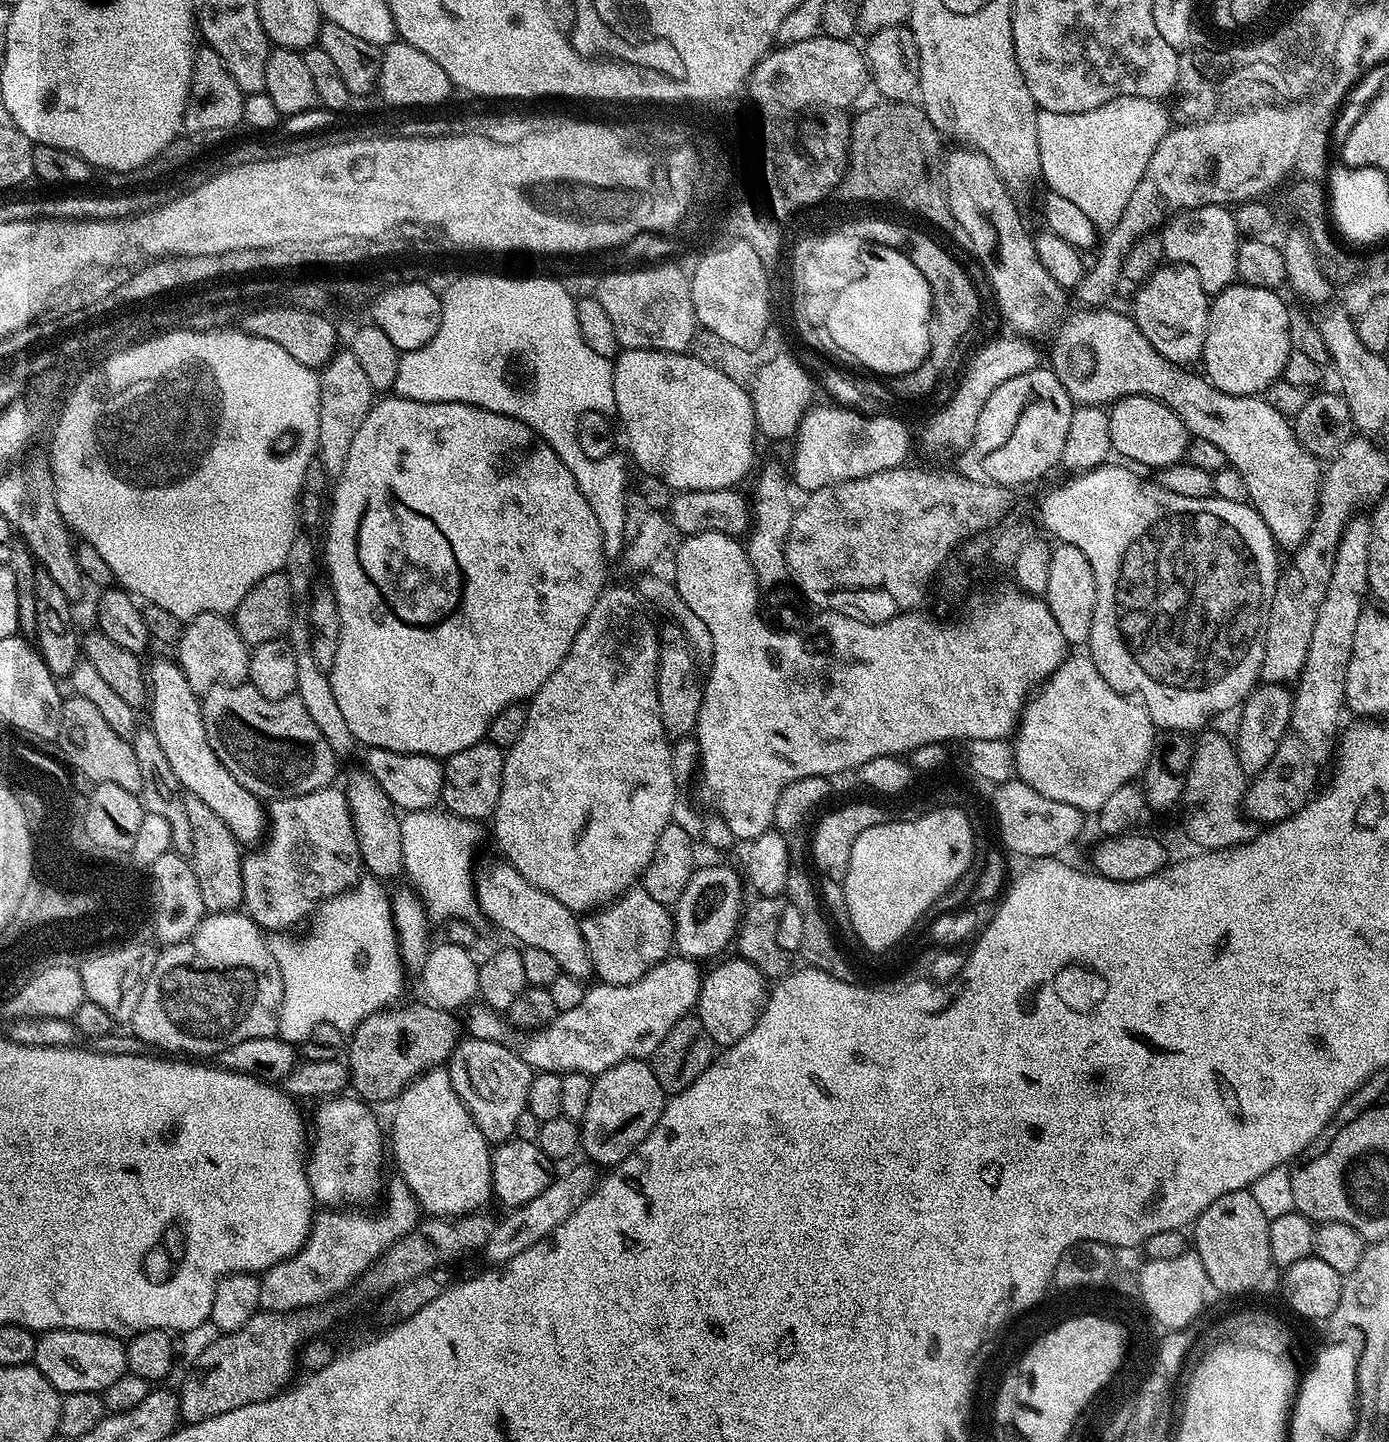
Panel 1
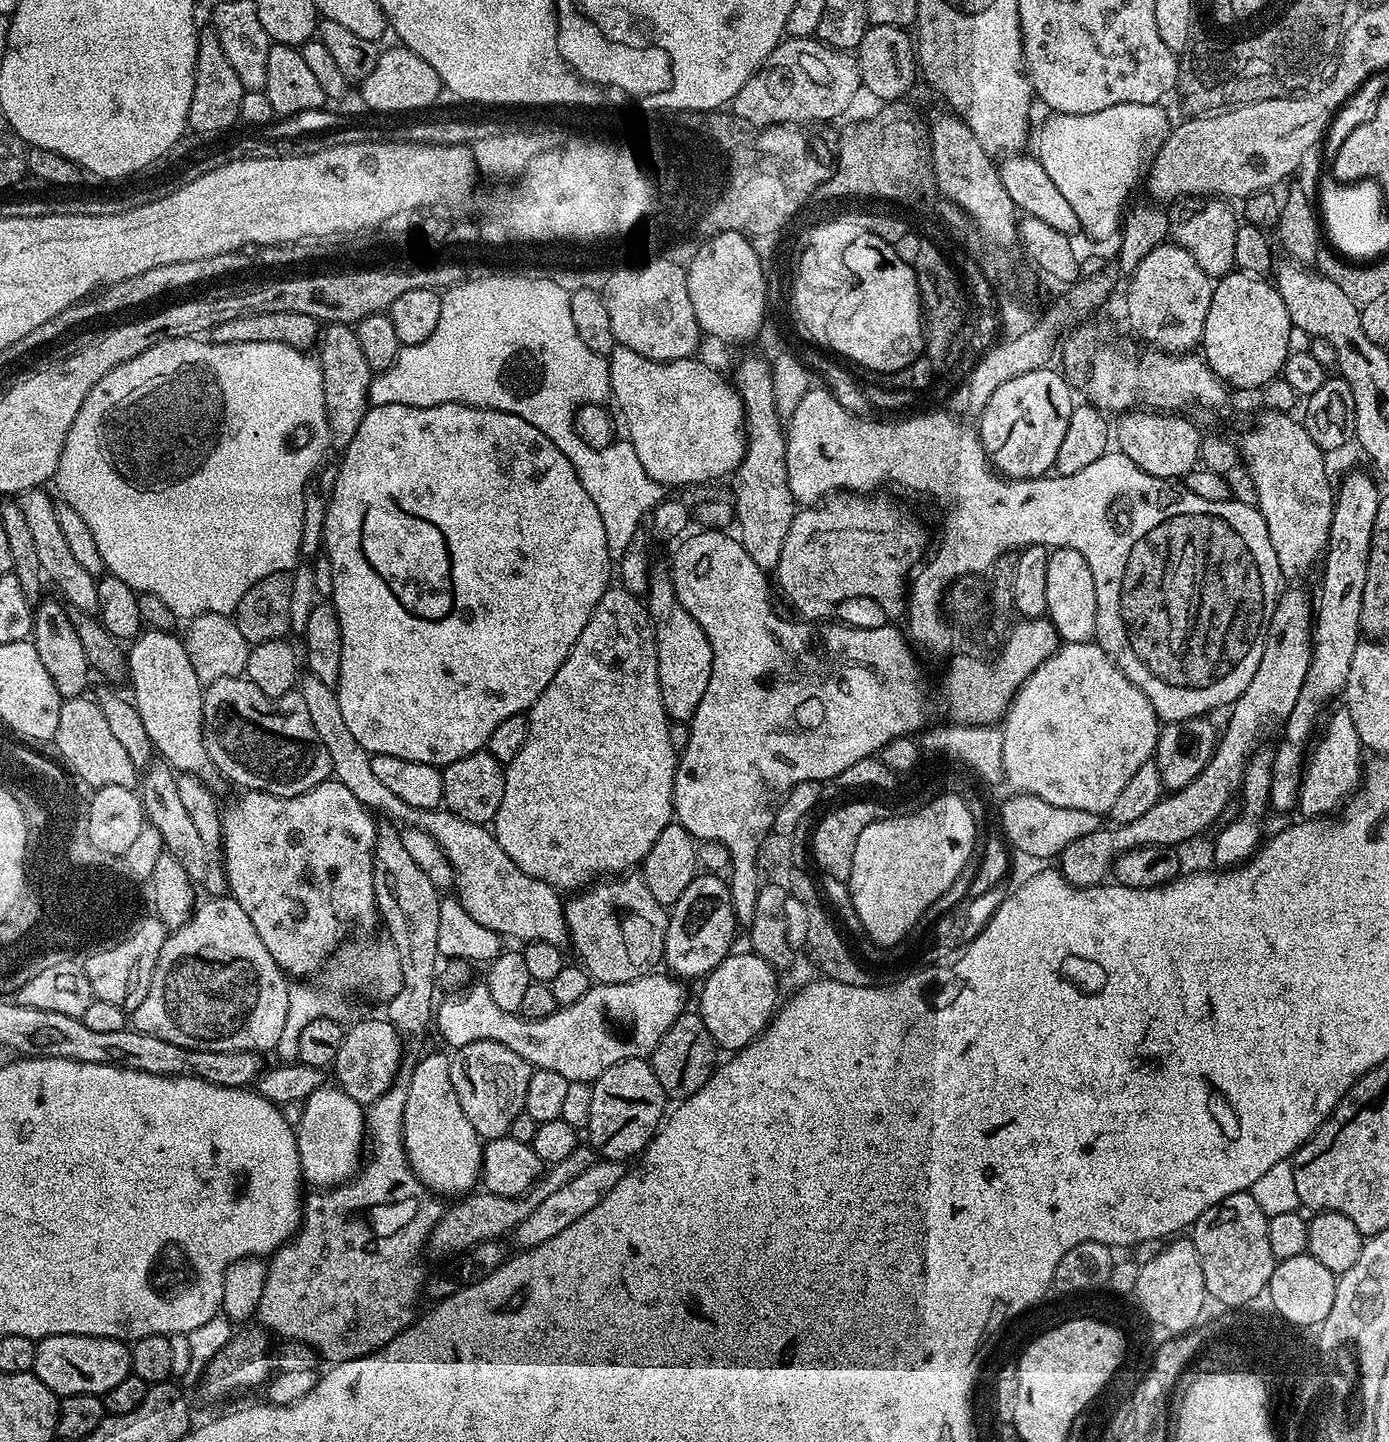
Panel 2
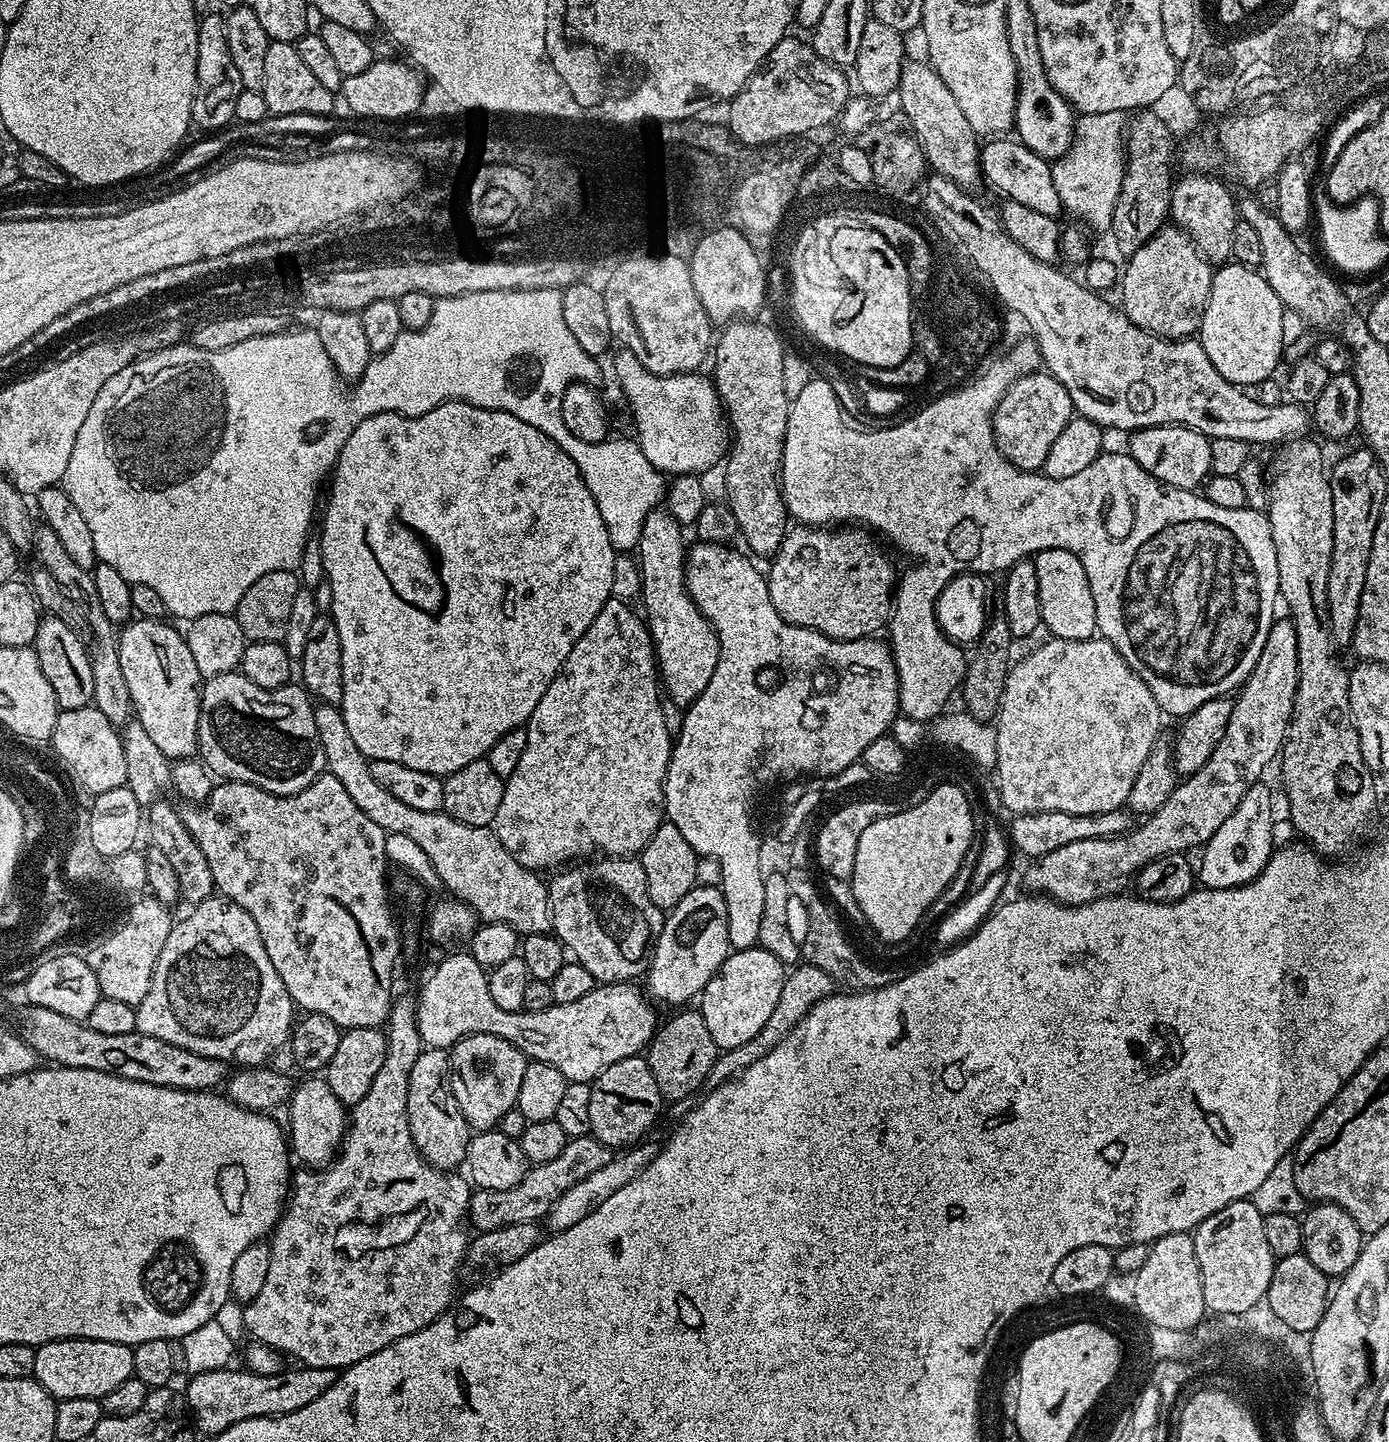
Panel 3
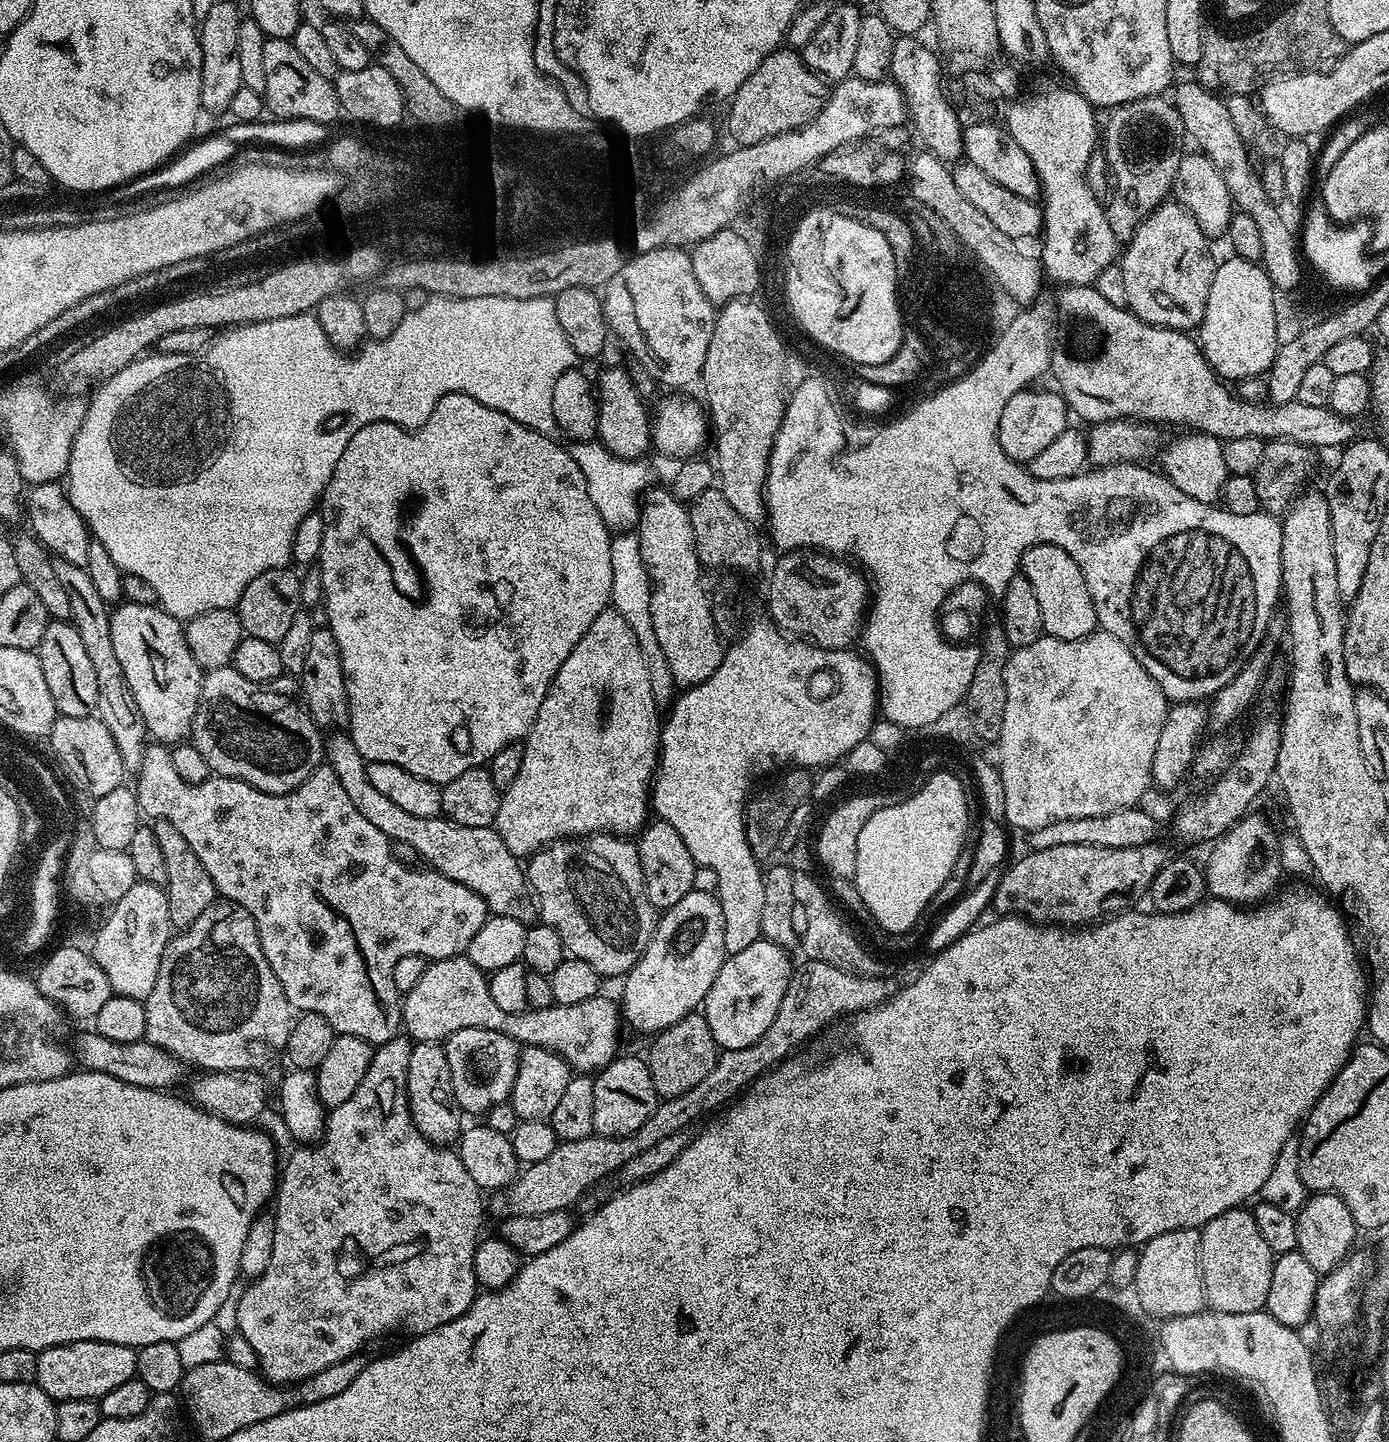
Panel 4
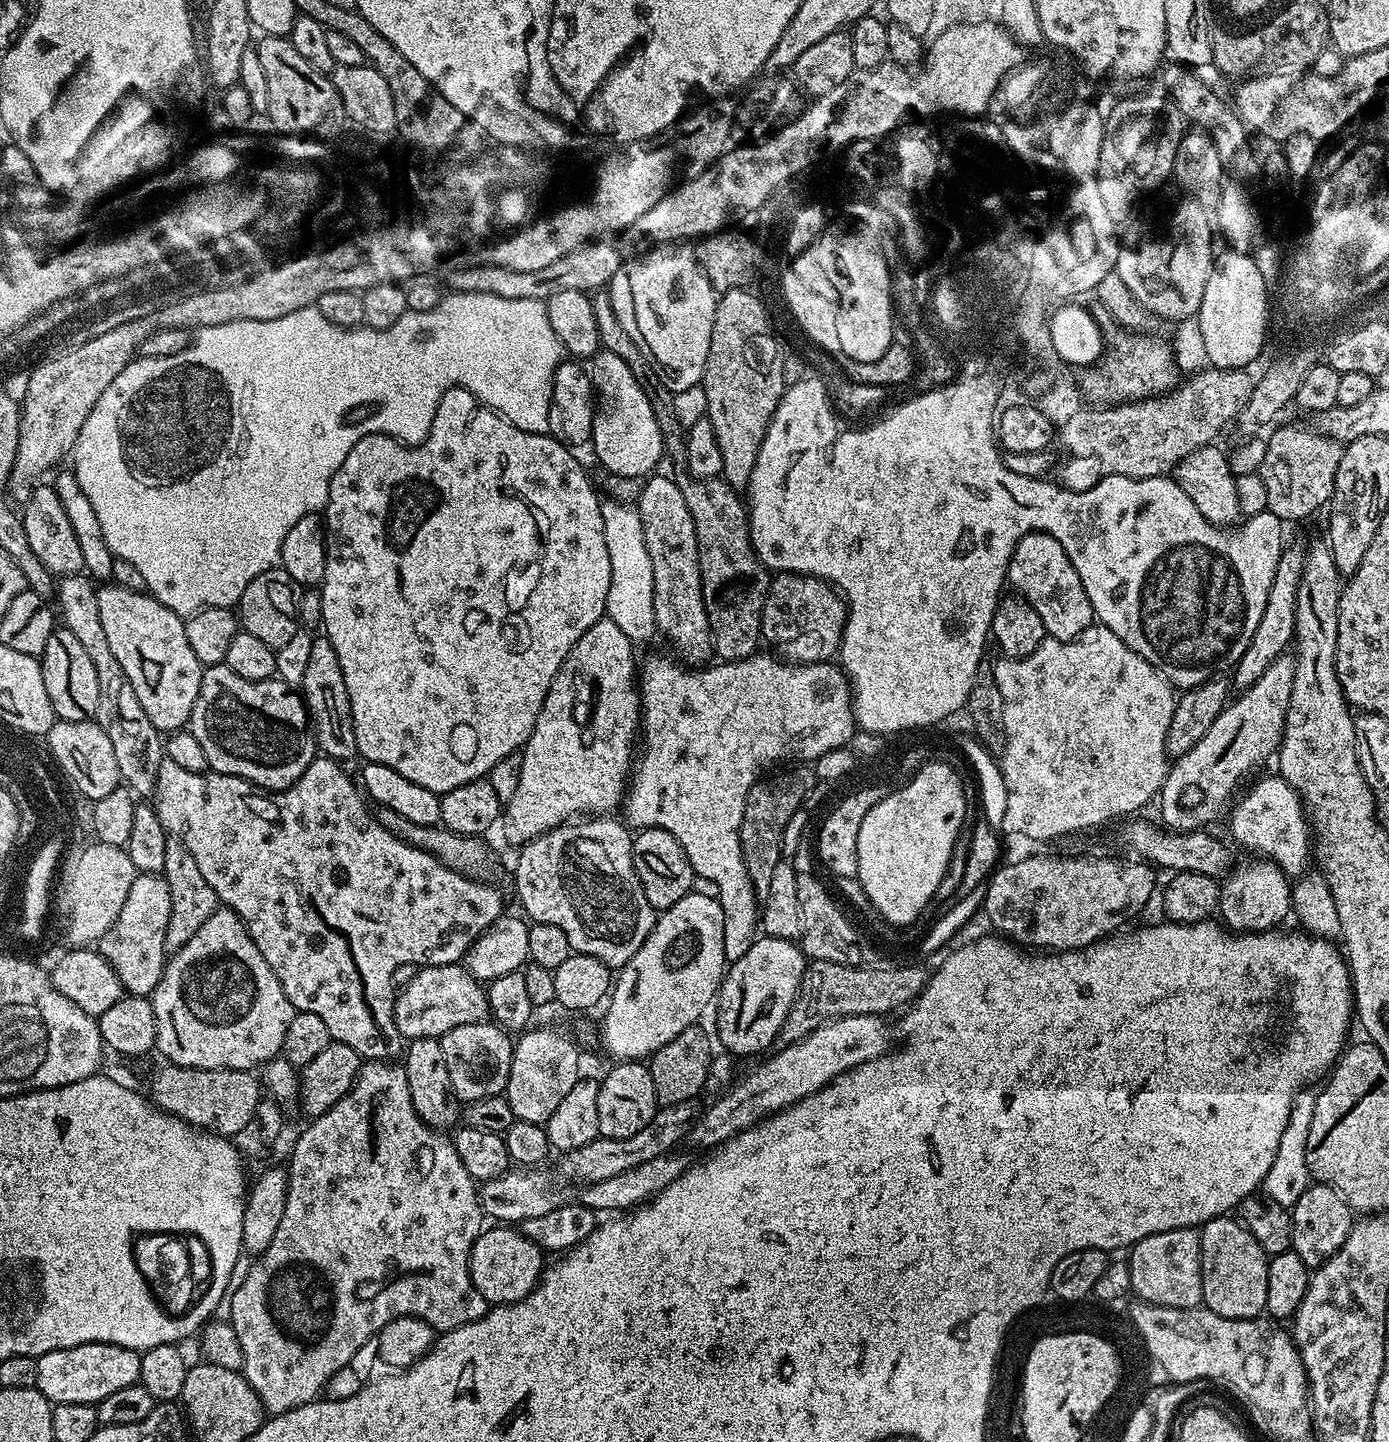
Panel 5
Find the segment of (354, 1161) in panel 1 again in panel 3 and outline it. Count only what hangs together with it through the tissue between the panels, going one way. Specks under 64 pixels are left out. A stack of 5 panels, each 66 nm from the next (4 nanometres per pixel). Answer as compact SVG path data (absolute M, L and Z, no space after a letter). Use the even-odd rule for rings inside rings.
M312 1074L304 1081L297 1083L288 1097L286 1105L288 1124L286 1136L290 1141L290 1152L293 1157L301 1160L301 1165L309 1169L323 1168L331 1164L336 1153L340 1151L340 1144L344 1141L346 1127L346 1105L330 1090L327 1079Z

